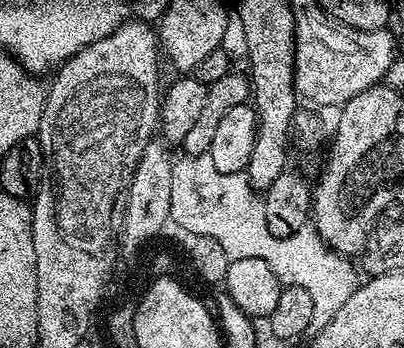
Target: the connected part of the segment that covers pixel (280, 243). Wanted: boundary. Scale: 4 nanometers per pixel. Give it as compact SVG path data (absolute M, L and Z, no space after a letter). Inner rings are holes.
M191 162L191 165L172 163L173 194L171 195L170 223L183 232L192 232L213 238L231 261L237 258L261 258L269 262L284 286L302 286L309 290L313 301L312 329L318 330L353 298L361 283L360 273L350 259L333 258L321 234L314 226L303 227L287 238L277 238L266 225L264 197L257 194L243 172L221 174L209 162ZM258 195L258 196L255 196ZM335 259L335 260L331 260Z

